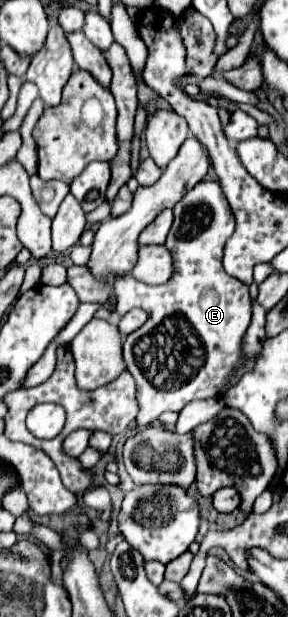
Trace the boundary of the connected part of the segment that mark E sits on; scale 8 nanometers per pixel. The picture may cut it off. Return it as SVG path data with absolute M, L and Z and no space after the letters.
M198 181L174 207L174 225L166 239L166 249L174 261L174 275L164 285L144 285L132 275L118 277L114 283L117 297L117 319L127 310L144 309L148 321L124 341L124 361L126 369L136 381L138 399L138 427L146 427L152 419L160 417L164 411L182 411L194 399L222 397L232 385L236 385L242 375L250 373L258 357L244 353L244 335L250 325L250 295L248 285L230 277L222 267L222 251L228 237L234 233L234 215L226 203L226 195L218 181Z

